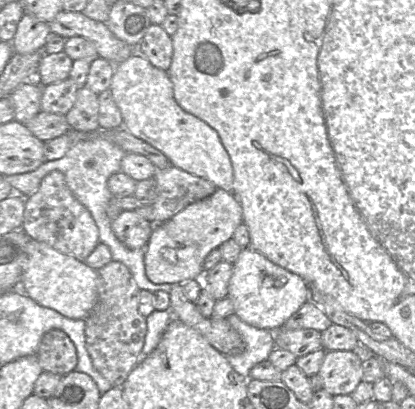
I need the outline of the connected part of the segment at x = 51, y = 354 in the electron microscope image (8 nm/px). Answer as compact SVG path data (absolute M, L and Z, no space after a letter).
M51 329L42 336L36 354L43 371L61 376L75 371L78 364L73 341L60 329Z

